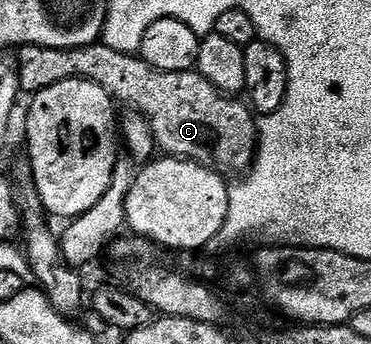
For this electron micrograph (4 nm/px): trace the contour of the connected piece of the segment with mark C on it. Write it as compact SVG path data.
M95 44L92 46L81 46L80 48L40 48L39 46L19 46L17 47L16 54L18 54L18 66L16 62L16 73L18 76L18 85L21 93L26 96L33 96L39 94L44 88L52 88L52 84L56 84L60 80L72 80L73 78L83 78L84 80L92 80L96 84L100 84L100 88L104 88L110 97L114 99L115 103L121 104L122 102L131 111L137 112L142 115L150 124L150 132L154 137L155 147L163 155L172 158L186 158L190 162L198 162L201 166L211 167L219 172L227 172L226 170L242 170L247 169L248 163L251 163L256 153L256 118L252 113L251 107L245 101L239 100L237 97L229 94L221 94L219 90L212 84L208 84L208 80L204 80L204 76L200 76L197 69L185 70L184 72L160 72L156 68L152 68L152 64L148 64L140 56L133 54L125 54L119 50L108 48L104 44Z

